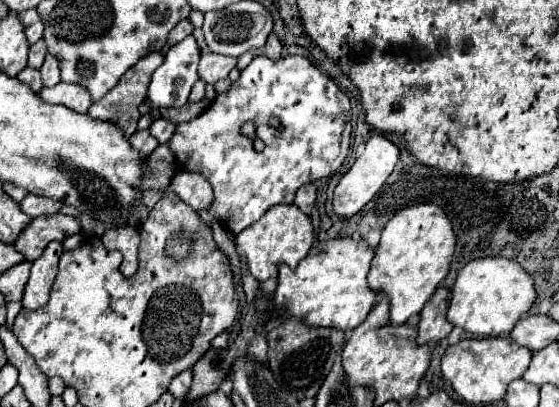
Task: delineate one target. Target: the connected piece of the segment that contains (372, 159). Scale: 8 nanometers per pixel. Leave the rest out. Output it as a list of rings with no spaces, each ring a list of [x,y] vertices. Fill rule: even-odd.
[[[375,135],[365,143],[365,153],[359,155],[353,163],[353,167],[339,179],[335,191],[333,191],[333,211],[339,217],[353,217],[355,213],[359,213],[371,199],[373,195],[381,189],[381,185],[385,183],[385,179],[391,175],[395,163],[399,159],[399,149],[397,145],[393,145],[387,137],[383,135]]]

